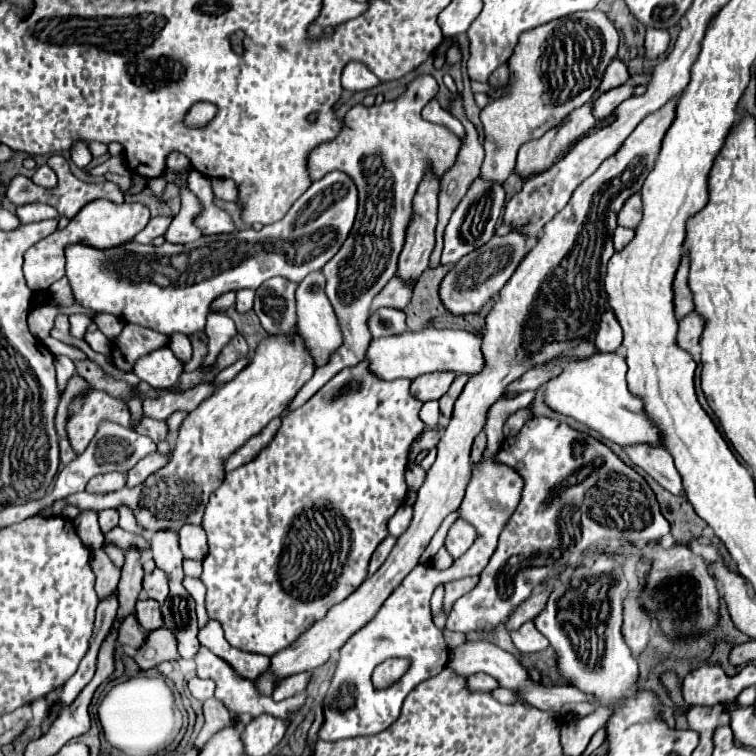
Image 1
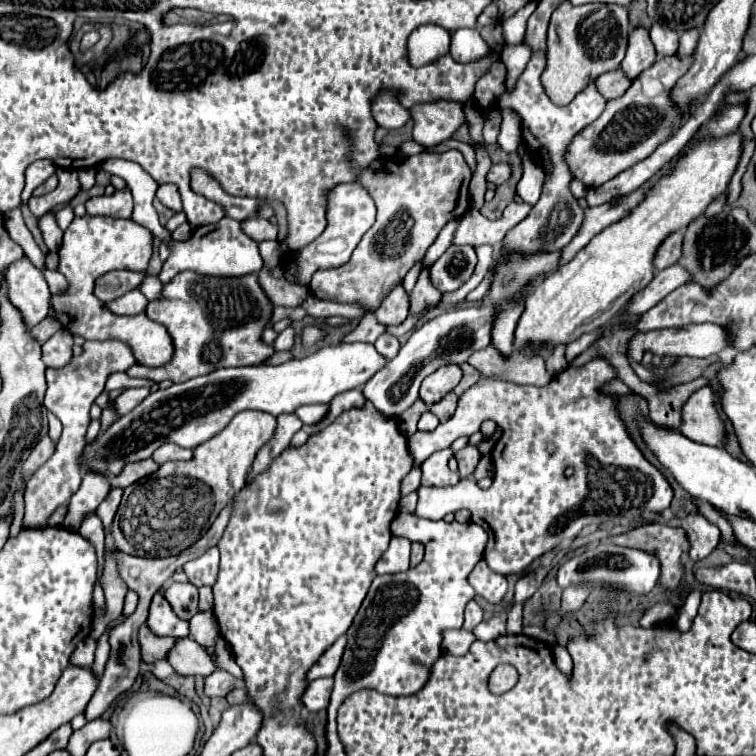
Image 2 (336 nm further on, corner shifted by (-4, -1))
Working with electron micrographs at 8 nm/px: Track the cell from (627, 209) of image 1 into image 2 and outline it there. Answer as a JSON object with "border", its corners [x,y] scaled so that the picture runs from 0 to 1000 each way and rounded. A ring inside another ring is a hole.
{"border":[[[896,304],[890,310],[885,310],[874,325],[869,328],[869,336],[864,341],[864,352],[866,357],[877,357],[888,349],[893,349],[901,339],[901,320],[903,320],[903,304]]]}

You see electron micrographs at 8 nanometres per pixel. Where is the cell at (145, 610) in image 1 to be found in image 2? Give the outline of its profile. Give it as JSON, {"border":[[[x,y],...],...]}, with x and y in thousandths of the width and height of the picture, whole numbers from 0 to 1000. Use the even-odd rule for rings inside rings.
{"border":[[[205,786],[197,802],[197,815],[194,815],[194,828],[202,833],[202,839],[216,841],[216,839],[239,839],[229,844],[242,844],[250,839],[247,823],[234,817],[224,802],[224,796],[213,788]]]}

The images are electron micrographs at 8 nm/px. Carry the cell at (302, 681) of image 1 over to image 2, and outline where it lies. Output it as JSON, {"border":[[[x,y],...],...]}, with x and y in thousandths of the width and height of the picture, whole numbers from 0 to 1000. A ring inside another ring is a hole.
{"border":[[[451,841],[440,854],[435,854],[435,860],[430,860],[430,865],[419,873],[419,881],[414,881],[414,886],[409,886],[406,892],[406,902],[414,902],[419,897],[427,897],[427,894],[440,894],[448,876],[451,876],[451,865],[454,865],[454,857],[456,857],[456,841]]]}

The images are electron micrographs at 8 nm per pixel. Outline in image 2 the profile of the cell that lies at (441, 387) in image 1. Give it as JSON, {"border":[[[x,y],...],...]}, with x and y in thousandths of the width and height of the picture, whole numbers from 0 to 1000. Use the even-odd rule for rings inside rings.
{"border":[[[591,481],[575,489],[570,497],[565,497],[557,508],[557,529],[570,537],[589,526],[591,519],[597,519],[610,503],[610,487],[604,481]]]}

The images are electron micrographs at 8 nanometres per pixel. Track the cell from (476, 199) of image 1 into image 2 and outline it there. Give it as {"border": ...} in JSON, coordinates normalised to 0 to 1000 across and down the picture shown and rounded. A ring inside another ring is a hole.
{"border":[[[594,325],[594,331],[589,331],[589,336],[570,352],[573,378],[583,386],[604,384],[626,362],[628,349],[631,339],[626,325]]]}

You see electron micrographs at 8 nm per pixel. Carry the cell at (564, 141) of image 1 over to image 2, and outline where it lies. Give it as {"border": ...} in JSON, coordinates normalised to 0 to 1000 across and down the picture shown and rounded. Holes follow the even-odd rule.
{"border":[[[811,93],[811,95],[795,98],[787,106],[787,114],[800,132],[813,132],[827,124],[827,119],[835,114],[835,106],[821,93]]]}

